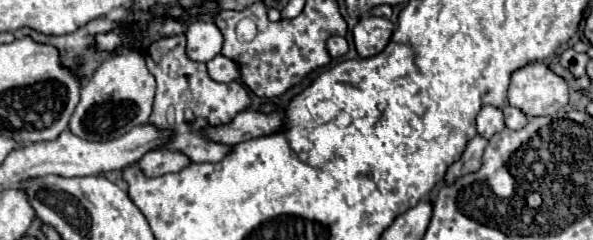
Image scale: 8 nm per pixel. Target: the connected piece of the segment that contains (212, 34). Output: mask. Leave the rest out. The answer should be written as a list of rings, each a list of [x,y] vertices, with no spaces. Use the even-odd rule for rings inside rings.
[[[195,21],[187,27],[187,57],[199,63],[211,61],[223,47],[223,35],[211,21]]]

